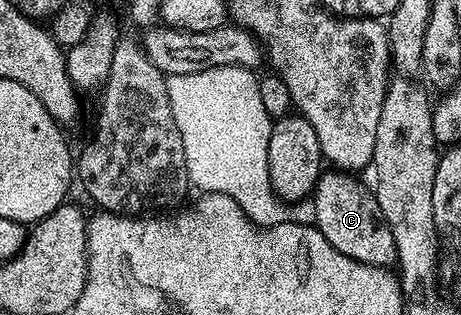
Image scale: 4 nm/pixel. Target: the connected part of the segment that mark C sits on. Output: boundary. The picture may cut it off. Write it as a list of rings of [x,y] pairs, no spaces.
[[[321,172],[310,194],[317,216],[317,231],[326,235],[326,243],[330,243],[330,247],[342,255],[350,255],[352,259],[371,265],[391,266],[396,259],[394,235],[390,231],[390,223],[386,223],[386,215],[382,215],[382,207],[378,207],[375,192],[369,186],[367,189],[356,178],[359,176],[351,172],[331,172]]]

